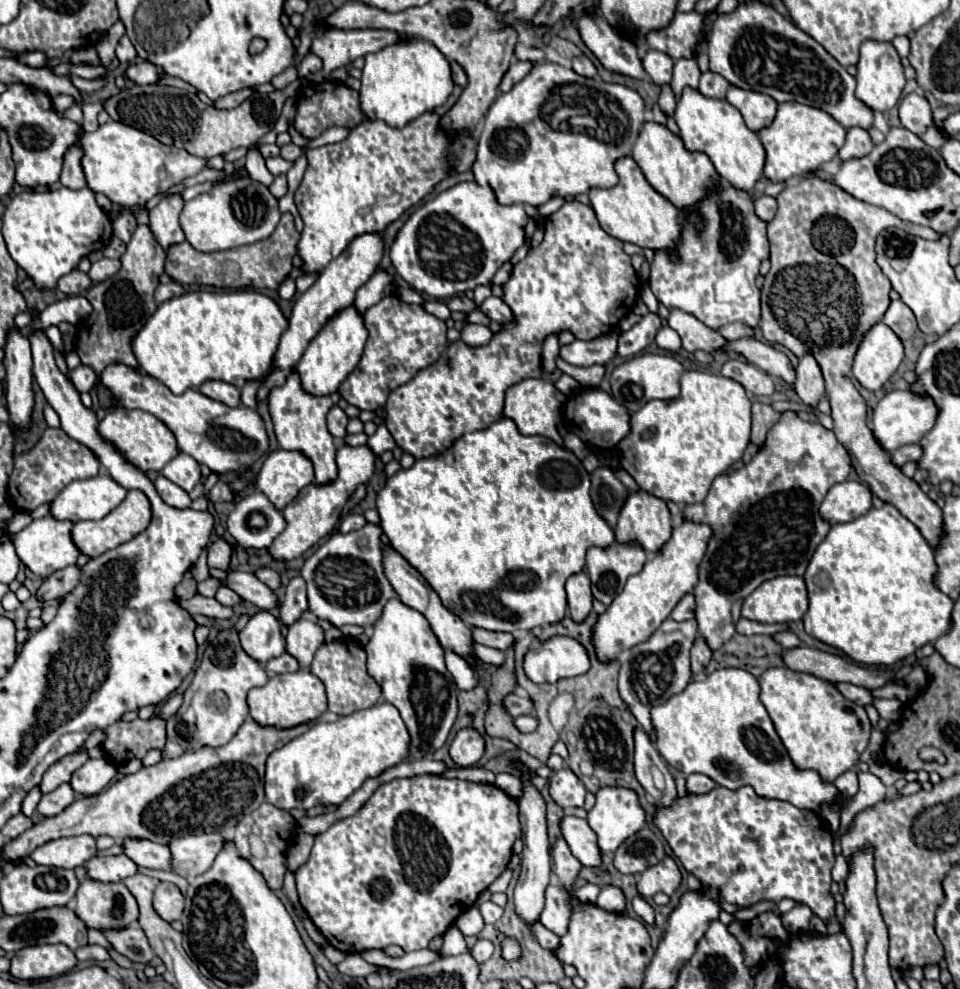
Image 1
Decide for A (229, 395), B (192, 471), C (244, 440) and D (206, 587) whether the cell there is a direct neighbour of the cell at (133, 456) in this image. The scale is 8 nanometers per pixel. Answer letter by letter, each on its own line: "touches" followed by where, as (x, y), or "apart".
A: apart
B: touches (169, 461)
C: touches (156, 419)
D: apart

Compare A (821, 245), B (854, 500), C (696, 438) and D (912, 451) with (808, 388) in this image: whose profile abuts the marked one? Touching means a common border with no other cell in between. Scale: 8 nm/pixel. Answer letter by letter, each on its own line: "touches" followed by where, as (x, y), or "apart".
A: touches (818, 365)
B: apart
C: apart
D: apart

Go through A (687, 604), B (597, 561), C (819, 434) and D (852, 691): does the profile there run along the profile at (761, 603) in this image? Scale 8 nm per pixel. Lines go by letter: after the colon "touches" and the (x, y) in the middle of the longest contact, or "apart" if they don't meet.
A: apart
B: apart
C: touches (761, 583)
D: apart

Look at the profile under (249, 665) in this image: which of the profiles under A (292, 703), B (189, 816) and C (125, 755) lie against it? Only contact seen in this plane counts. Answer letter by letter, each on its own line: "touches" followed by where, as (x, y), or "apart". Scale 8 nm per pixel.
A: touches (248, 692)
B: touches (210, 745)
C: touches (165, 734)

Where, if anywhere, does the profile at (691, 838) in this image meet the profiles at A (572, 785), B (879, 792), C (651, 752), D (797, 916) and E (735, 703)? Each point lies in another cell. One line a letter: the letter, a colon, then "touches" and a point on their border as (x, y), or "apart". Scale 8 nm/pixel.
A: apart
B: touches (832, 845)
C: touches (668, 804)
D: touches (806, 905)
E: touches (769, 797)

